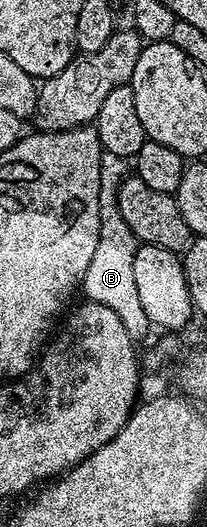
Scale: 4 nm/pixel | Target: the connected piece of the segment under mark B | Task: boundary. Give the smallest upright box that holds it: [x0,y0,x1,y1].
[83,152,150,341]

